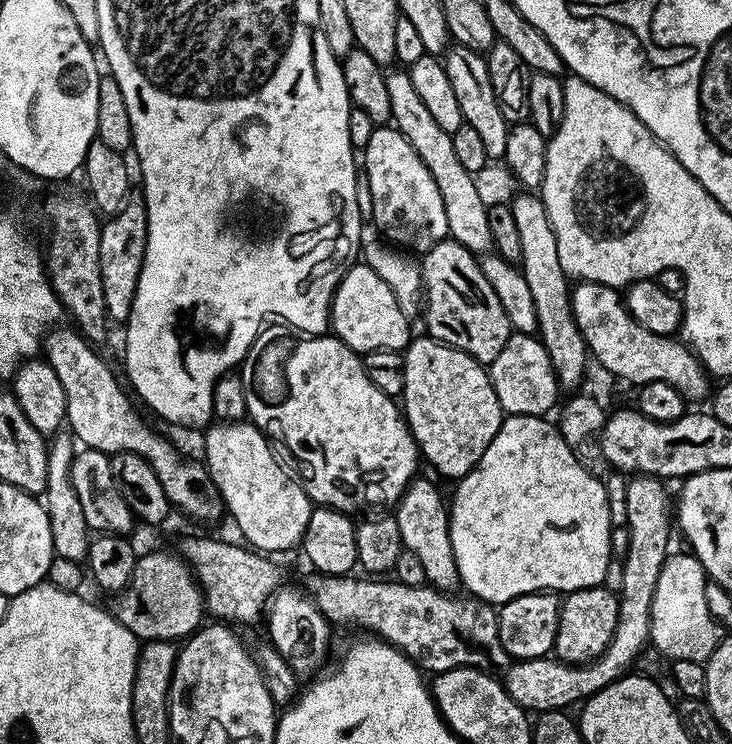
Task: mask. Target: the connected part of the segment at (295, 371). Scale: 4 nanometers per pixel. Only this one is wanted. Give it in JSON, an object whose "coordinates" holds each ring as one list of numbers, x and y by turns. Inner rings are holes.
{"coordinates":[[325,334,301,338,296,346,292,346,292,356,288,360,288,384,284,384,284,390,288,390,288,400,284,402,284,406,264,408,258,404,258,400,254,402,254,394,260,394,254,392,254,384,262,384,262,366,256,368,254,364,277,363,278,356,280,350,276,344,258,340,248,351,239,369,238,374,242,378,246,394,247,419,267,436,277,460,295,476,313,505,357,514,356,512,366,511,368,504,372,508,380,508,376,510,387,509,384,508,387,504,399,504,417,475,416,463,421,463,422,460,416,439,412,437,408,422,402,415,401,405,393,397,382,394,382,390,378,390,378,386,374,386,374,382,366,378,364,361,353,348,337,340,335,335]]}

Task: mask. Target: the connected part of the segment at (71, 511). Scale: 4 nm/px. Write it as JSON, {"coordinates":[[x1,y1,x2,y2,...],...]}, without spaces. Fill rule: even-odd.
{"coordinates":[[61,430,51,437,46,458,46,490,42,503,48,512,53,553,62,558,84,562,88,559,90,529,82,505,78,502,78,494,74,491,74,482,70,482,70,466,77,451,78,444,71,431]]}

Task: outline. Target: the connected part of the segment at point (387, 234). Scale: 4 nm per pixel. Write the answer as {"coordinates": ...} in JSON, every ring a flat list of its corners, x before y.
{"coordinates":[[395,126,373,127,370,142,362,149,362,176,369,180,373,198,371,223,380,227,379,235,385,241,423,254,448,236,442,194,438,194,438,186,434,186,434,178,430,178,422,158,414,154,414,146]]}

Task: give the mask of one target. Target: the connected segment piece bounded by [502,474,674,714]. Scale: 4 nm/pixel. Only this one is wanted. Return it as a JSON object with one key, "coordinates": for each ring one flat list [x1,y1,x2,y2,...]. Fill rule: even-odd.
{"coordinates":[[636,474,631,477,632,480,624,488,624,516,626,527,628,529,628,551,623,553,622,561,624,563,623,583,618,593,620,602,620,613,618,614,618,626,614,630,614,638,610,638,610,646,598,658,594,658,588,664,567,664,565,660,556,659,555,655,549,654,530,658,529,660,512,660,508,669,502,673,502,683,504,689,518,702,518,706,529,714,539,714,558,710,563,712,571,709,571,704,579,705,588,700,598,690,610,686,615,680,620,680,629,675,632,663,640,656,640,651,649,645,652,634,652,603,654,602,654,586,658,586,658,574,662,570,665,560,670,555,668,549,668,539,674,536,674,524,670,519,670,496,664,489,665,481,658,476,645,476]]}

